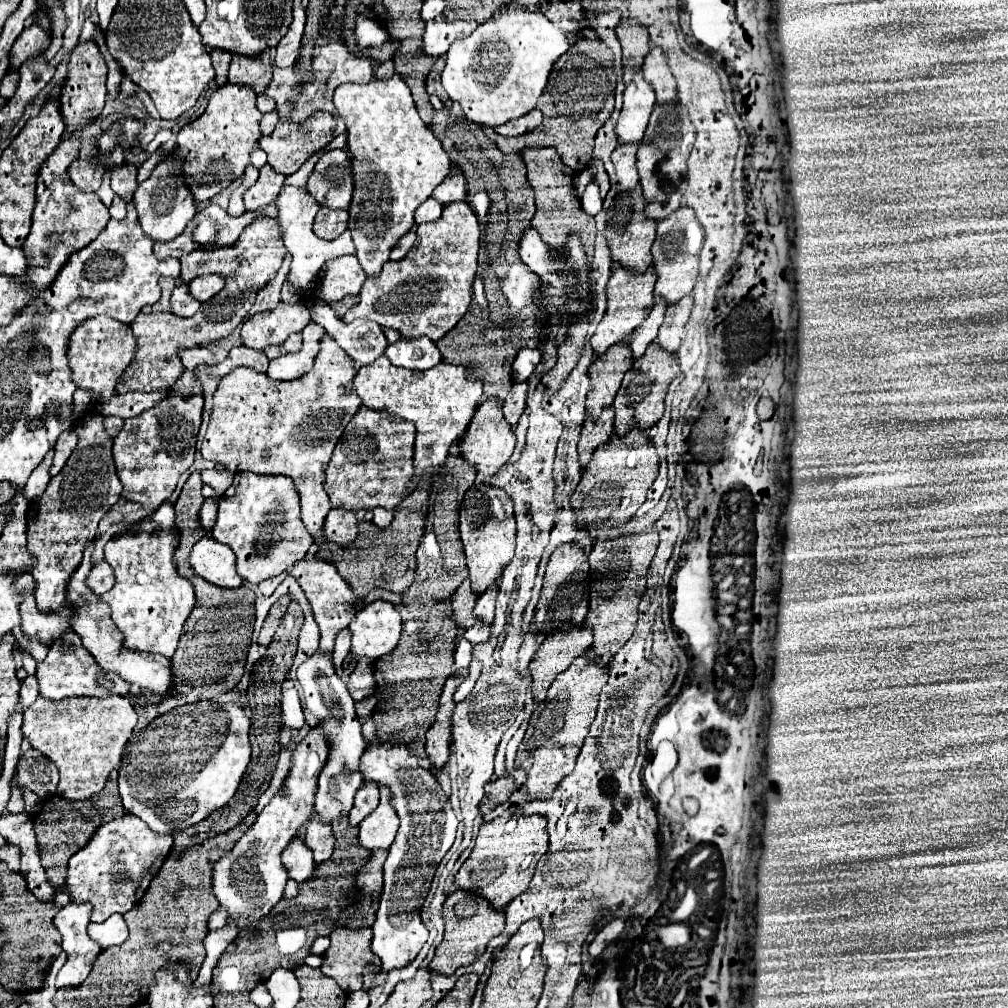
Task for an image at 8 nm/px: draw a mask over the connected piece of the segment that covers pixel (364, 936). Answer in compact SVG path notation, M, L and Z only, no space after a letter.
M336 926L330 934L330 948L322 954L320 970L332 976L346 992L362 988L362 968L366 964L378 966L378 956L370 952L372 928Z

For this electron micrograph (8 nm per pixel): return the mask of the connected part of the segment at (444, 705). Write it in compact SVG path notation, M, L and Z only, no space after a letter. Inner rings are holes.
M444 684L444 690L440 694L440 706L436 712L434 724L428 728L426 734L426 756L432 762L430 772L438 774L444 764L448 762L448 752L450 752L450 714L454 710L454 700L452 700L454 690L448 690Z

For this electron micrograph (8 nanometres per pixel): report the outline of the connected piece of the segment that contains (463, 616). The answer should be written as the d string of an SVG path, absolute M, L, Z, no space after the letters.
M464 580L462 586L458 586L458 590L454 592L454 598L450 598L452 602L452 610L454 610L454 622L458 624L458 628L470 628L474 626L474 616L472 616L472 608L476 602L476 594L470 590L470 580Z

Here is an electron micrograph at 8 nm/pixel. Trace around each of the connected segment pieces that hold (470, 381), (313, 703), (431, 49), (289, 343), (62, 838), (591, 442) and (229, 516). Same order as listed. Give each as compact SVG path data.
M386 356L374 360L368 366L358 368L354 376L354 390L362 398L364 406L372 410L388 410L404 420L416 424L414 444L414 478L412 488L418 490L426 478L434 482L438 470L442 470L450 446L464 434L470 418L482 398L484 384L468 366L454 366L440 362L424 372L420 378L412 376L412 370L394 366Z
M318 648L316 654L312 654L306 662L302 662L302 666L298 666L296 678L304 690L306 708L320 720L316 730L326 738L326 744L330 750L330 758L326 760L326 766L322 768L318 776L314 808L324 822L332 822L338 816L348 814L354 802L354 794L362 786L362 772L358 770L358 766L360 766L360 758L364 750L368 748L368 742L362 736L360 720L354 710L354 700L346 684L338 676L334 662L330 658L330 652L322 652L322 648Z
M426 22L424 32L424 54L440 58L446 56L448 48L466 36L470 36L476 30L476 22Z
M300 332L290 334L290 336L286 338L286 342L282 344L282 350L284 350L286 354L294 354L294 352L298 352L300 348L302 348L302 334L300 334Z
M106 782L104 790L100 794L96 794L94 798L82 800L82 802L70 802L58 794L54 794L50 800L42 800L42 810L38 814L32 814L32 822L34 822L34 832L36 832L36 840L38 840L38 852L42 856L42 866L46 870L46 878L48 882L52 882L54 888L60 888L64 884L64 874L66 874L66 864L68 858L78 852L90 838L90 834L94 834L96 826L122 816L124 808L120 802L120 794L118 794L118 786L116 782Z
M604 408L598 418L586 418L582 426L582 434L578 440L578 462L582 468L588 466L592 452L610 440L614 426L614 412L612 408Z
M238 472L234 478L234 484L222 494L220 504L218 504L218 520L212 528L212 536L214 536L214 540L218 540L234 550L238 574L250 584L258 584L266 578L286 572L294 562L298 562L298 558L302 558L310 550L310 546L314 542L314 538L310 536L310 532L306 530L306 526L300 518L300 498L292 484L292 478L260 476L260 474L252 474L252 472Z

